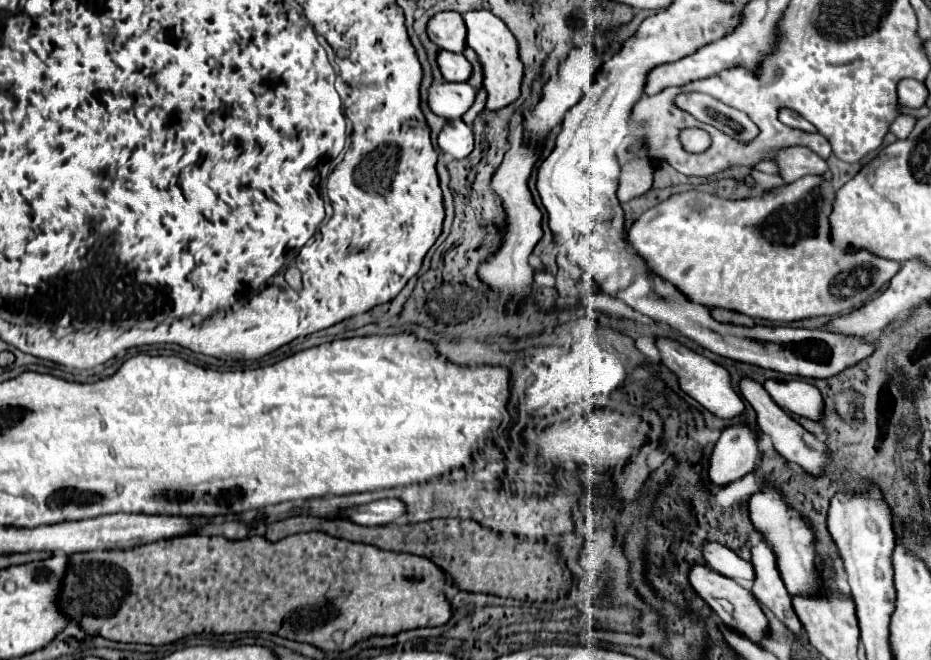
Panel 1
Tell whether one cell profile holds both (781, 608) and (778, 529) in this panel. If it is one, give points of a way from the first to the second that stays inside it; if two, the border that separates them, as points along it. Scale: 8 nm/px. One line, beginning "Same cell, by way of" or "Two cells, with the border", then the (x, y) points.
Two cells, with the border (764, 539), (776, 553), (777, 565), (779, 566), (782, 580), (792, 597)

